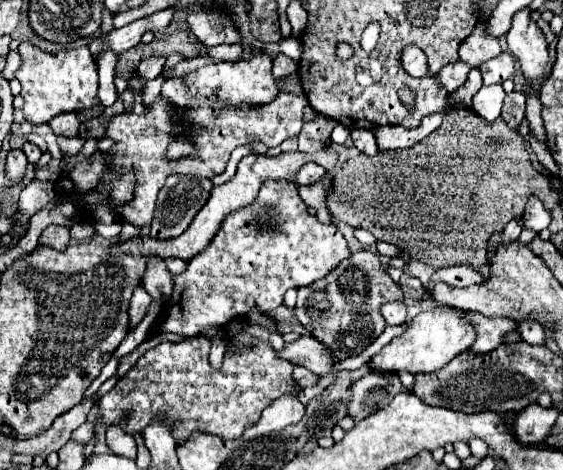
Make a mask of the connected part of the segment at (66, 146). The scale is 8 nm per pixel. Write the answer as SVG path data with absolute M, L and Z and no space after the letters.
M59 136L57 138L57 143L59 148L63 153L63 157L71 157L72 155L76 155L86 143L86 140L79 138L78 136L74 138L67 138L63 136Z

